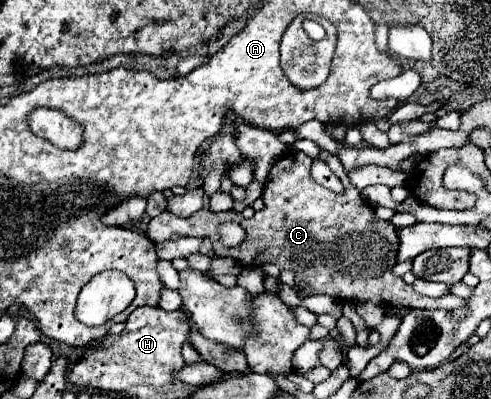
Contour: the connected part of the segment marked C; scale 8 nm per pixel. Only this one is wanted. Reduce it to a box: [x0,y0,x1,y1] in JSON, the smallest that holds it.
[146,150,464,310]

